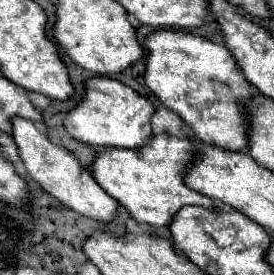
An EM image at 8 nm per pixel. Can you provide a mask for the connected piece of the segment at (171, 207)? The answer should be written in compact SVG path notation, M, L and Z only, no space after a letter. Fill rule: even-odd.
M152 134L142 148L104 148L98 152L92 162L92 176L106 194L110 194L128 210L136 222L162 228L168 226L170 218L186 204L198 204L206 208L214 206L210 198L190 190L182 182L186 166L192 158L194 150L188 140L180 140L170 134Z

